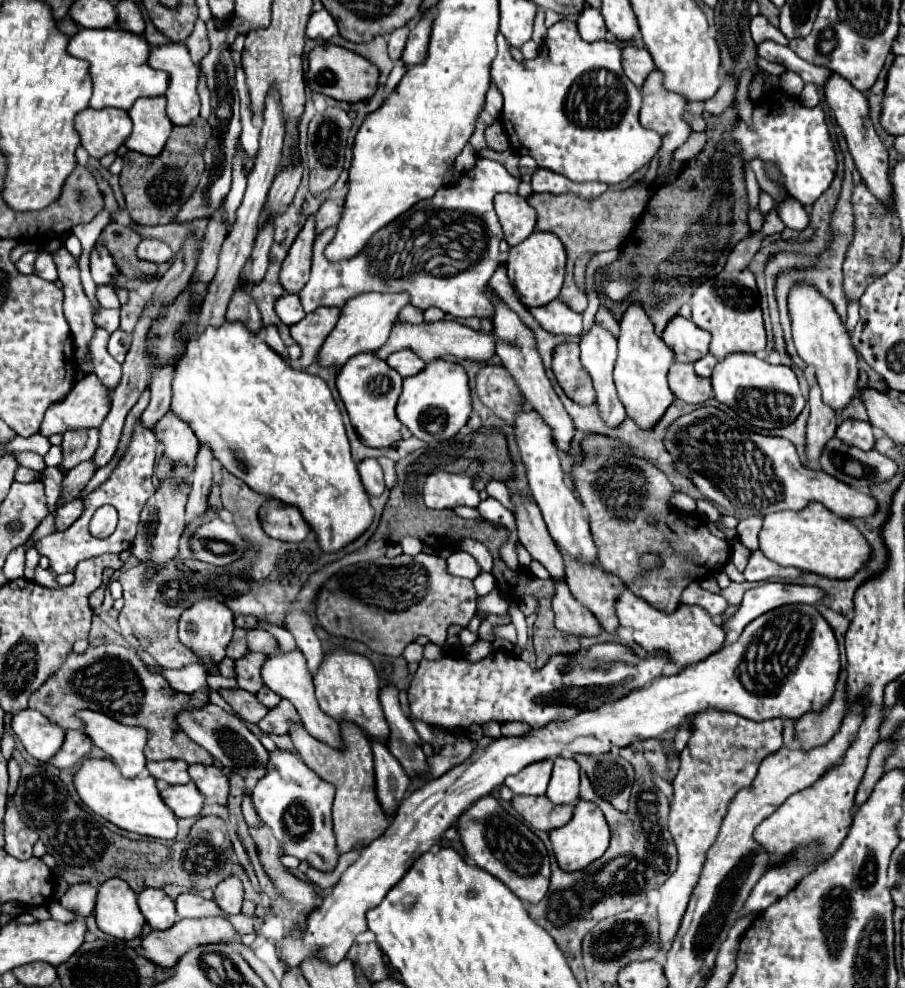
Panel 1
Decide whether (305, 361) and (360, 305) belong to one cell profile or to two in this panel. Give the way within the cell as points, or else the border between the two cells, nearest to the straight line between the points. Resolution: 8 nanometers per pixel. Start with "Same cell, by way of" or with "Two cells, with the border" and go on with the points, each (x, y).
Two cells, with the border (316, 361), (318, 351), (321, 349), (323, 342), (332, 333), (338, 319), (341, 317), (341, 308)

